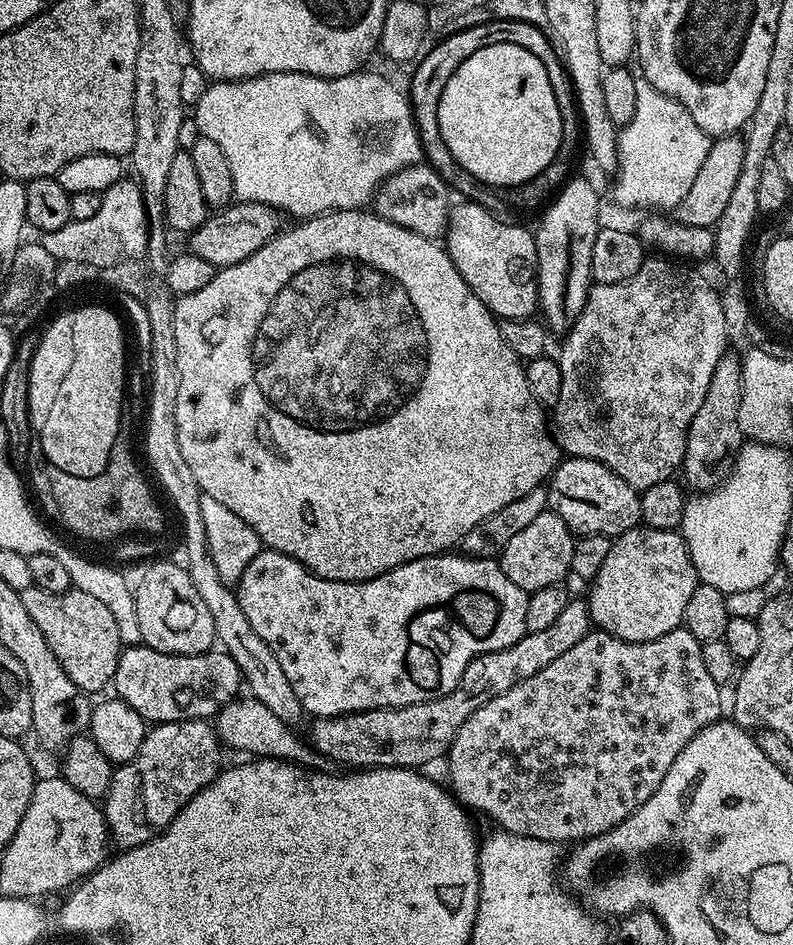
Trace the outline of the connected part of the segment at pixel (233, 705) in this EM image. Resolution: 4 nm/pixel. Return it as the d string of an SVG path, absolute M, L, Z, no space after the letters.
M238 696L220 709L214 720L214 729L219 741L227 748L248 752L247 755L263 759L279 759L299 764L300 767L315 767L318 754L309 743L298 740L289 725L271 713L262 702L251 696Z

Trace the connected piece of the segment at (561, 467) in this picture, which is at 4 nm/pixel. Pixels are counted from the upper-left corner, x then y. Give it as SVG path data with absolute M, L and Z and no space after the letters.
M581 456L561 459L546 487L548 508L574 534L615 538L641 523L640 492L597 460Z

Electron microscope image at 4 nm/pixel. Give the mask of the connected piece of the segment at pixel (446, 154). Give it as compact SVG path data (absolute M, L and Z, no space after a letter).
M443 37L436 42L428 52L415 63L412 68L411 82L406 89L409 104L412 106L413 120L416 123L416 132L419 135L421 155L429 167L435 169L436 173L444 180L449 189L462 195L463 199L493 209L496 202L495 192L491 187L474 178L468 170L458 163L450 154L449 147L441 138L441 127L438 126L437 106L441 101L442 90L445 89L446 82L450 80L450 75L466 59L470 58L477 50L486 49L488 40L476 40L476 44L448 44Z

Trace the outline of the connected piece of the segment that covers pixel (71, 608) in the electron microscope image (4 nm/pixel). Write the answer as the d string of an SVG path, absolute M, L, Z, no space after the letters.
M35 586L20 593L22 606L26 606L26 614L34 618L34 626L42 630L42 638L46 638L46 646L54 654L81 693L100 692L116 679L116 667L120 661L122 641L118 634L118 622L114 622L114 614L109 608L98 602L90 594L78 591L50 594L50 590L42 590Z

